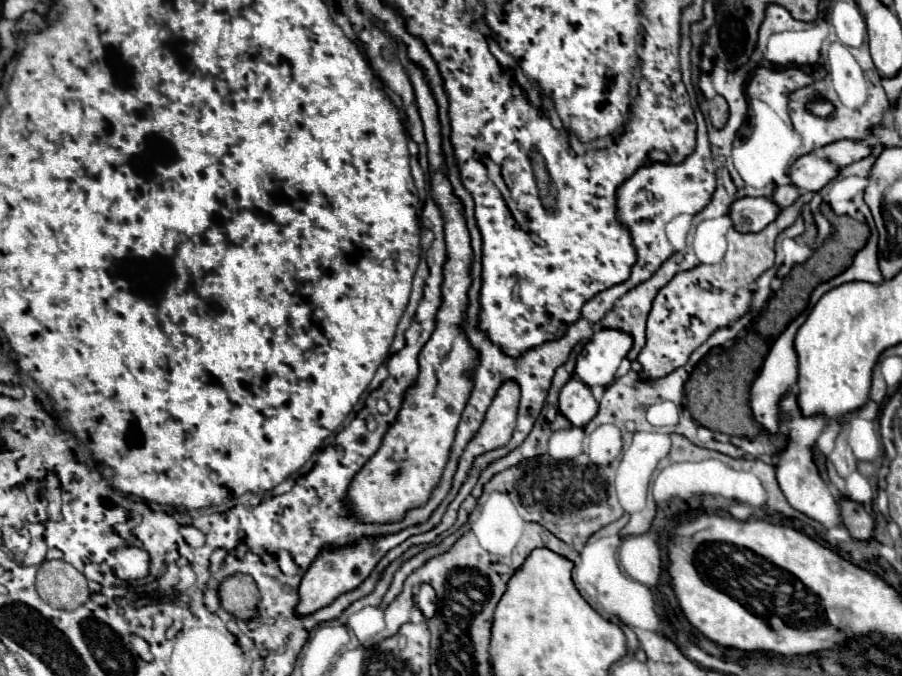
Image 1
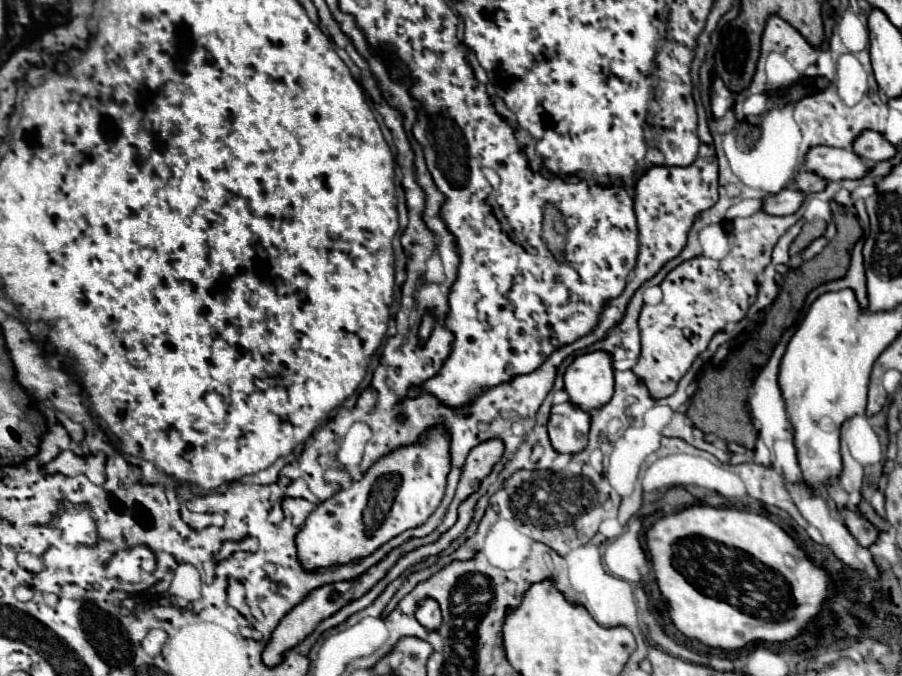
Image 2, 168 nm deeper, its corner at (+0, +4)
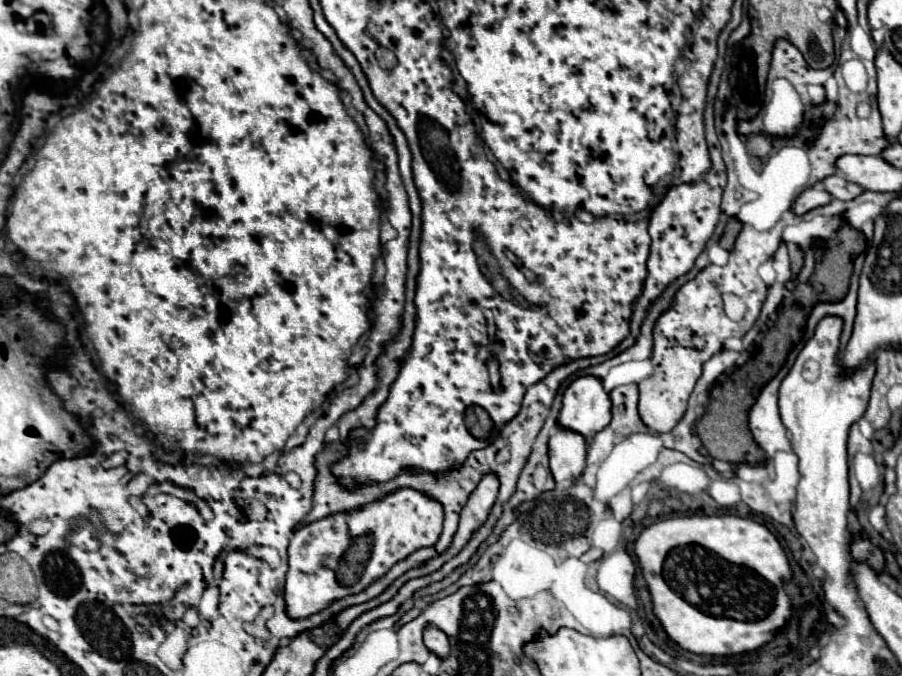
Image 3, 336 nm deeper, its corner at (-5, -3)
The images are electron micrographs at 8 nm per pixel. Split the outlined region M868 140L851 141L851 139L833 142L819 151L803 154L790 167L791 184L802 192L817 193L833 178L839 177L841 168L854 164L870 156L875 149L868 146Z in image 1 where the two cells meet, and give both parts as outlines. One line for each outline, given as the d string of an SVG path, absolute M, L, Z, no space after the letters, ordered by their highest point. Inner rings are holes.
M845 139L833 142L833 145L826 145L821 151L835 166L844 168L875 152L875 149L870 148L868 143L868 140L851 141L851 139Z
M821 150L803 155L795 160L789 174L791 184L802 192L818 194L819 190L827 187L833 178L839 177L841 168L830 162Z

